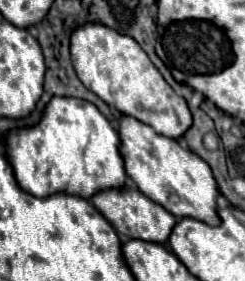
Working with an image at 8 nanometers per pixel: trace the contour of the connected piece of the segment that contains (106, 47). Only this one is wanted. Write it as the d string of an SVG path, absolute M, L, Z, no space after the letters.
M85 23L71 33L69 51L81 83L107 105L113 105L119 113L131 115L137 121L153 127L159 135L173 139L181 137L189 129L191 111L185 99L169 87L135 39L121 35L103 23Z

